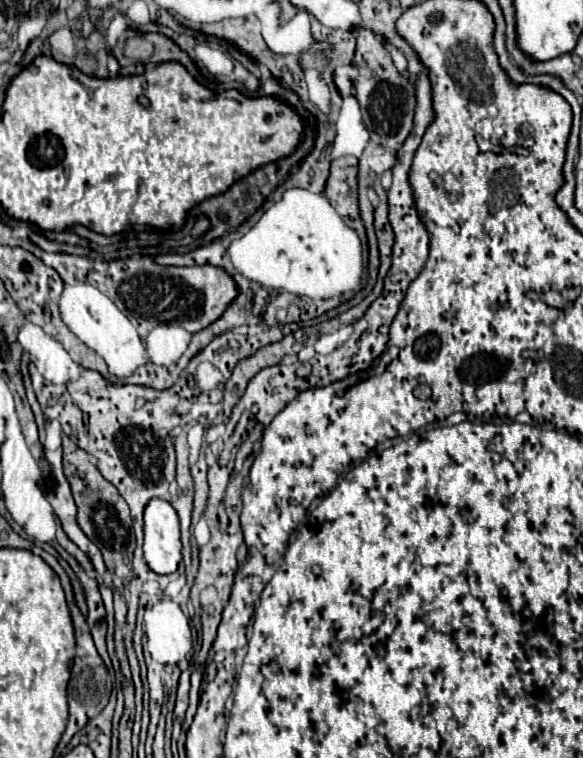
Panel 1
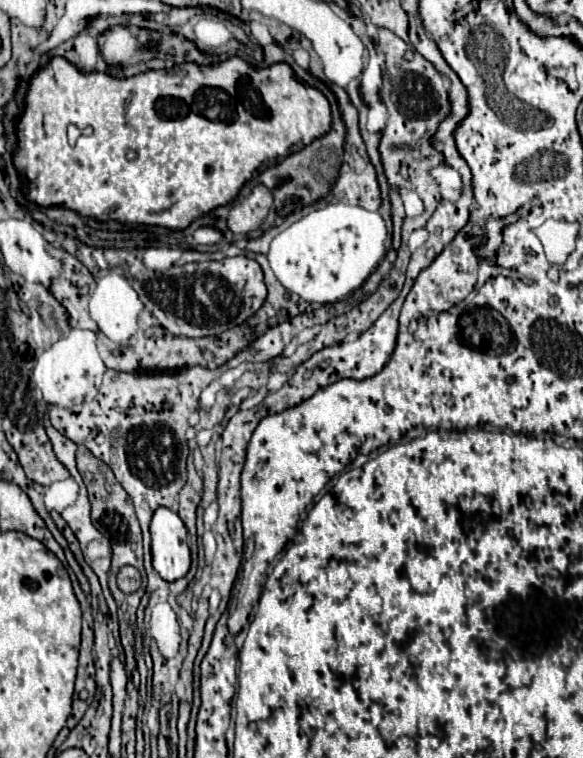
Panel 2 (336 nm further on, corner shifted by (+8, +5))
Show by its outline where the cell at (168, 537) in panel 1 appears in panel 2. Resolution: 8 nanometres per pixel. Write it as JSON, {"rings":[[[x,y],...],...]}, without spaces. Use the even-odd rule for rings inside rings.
{"rings":[[[158,509],[150,523],[152,565],[166,581],[186,577],[190,569],[188,531],[172,509]]]}

